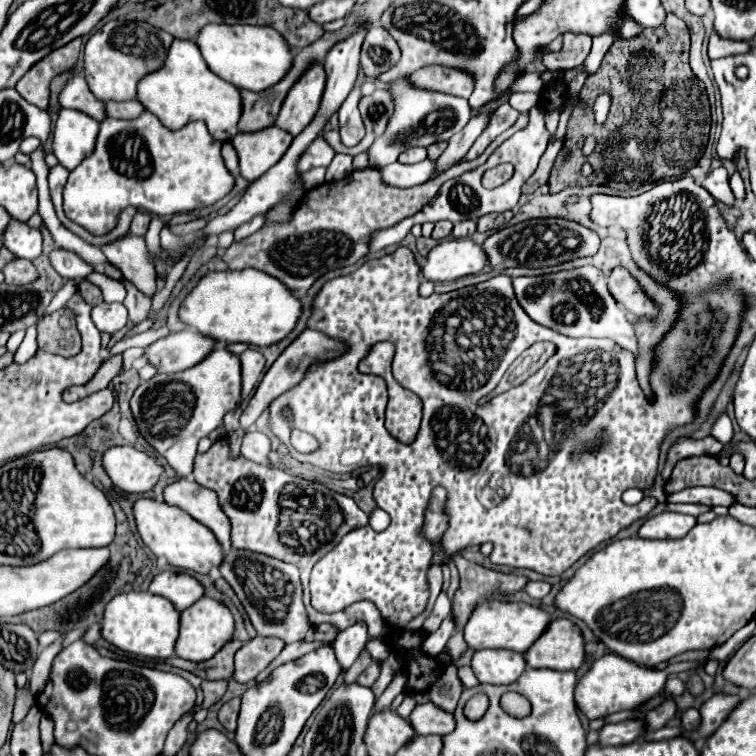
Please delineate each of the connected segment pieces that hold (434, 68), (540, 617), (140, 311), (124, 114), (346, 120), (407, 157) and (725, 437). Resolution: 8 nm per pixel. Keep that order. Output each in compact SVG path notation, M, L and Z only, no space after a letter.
M426 65L412 73L412 83L418 87L428 87L440 93L456 95L468 99L474 91L474 75L466 69L458 67L444 67L444 65Z
M486 599L474 607L468 623L464 625L464 641L474 651L478 651L478 649L512 649L512 651L524 653L540 637L540 631L544 631L544 627L550 621L552 621L552 617L534 605Z
M124 281L124 287L128 291L128 295L126 295L126 307L130 309L130 321L134 325L138 325L150 313L150 299L146 295L140 295L140 291L136 291L136 287L132 287L128 281Z
M132 99L132 101L108 101L106 103L106 115L108 117L116 117L116 119L136 119L136 115L140 115L144 111L144 107L140 107L140 101Z
M360 75L356 81L356 87L350 91L348 99L342 103L338 117L340 117L340 139L346 147L354 147L364 139L364 123L360 119L358 101L360 101L360 85L364 77Z
M412 147L412 149L406 149L398 161L400 163L418 163L418 161L424 161L426 159L426 149L424 147Z
M720 413L720 417L716 419L716 423L713 425L711 435L716 438L723 445L729 444L734 437L734 431L732 431L732 421L726 413Z

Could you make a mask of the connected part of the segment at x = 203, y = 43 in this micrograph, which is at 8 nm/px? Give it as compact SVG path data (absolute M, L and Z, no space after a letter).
M206 25L196 35L196 45L208 65L224 81L248 91L264 91L278 83L292 67L294 51L272 27L252 25Z

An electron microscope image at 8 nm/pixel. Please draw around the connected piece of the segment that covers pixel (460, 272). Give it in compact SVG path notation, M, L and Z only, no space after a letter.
M470 239L442 241L426 257L422 275L430 281L454 281L466 275L480 273L488 263L488 255L482 245Z

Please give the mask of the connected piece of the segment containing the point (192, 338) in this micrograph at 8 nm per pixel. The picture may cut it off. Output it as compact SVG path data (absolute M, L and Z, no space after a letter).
M184 329L146 347L146 359L158 369L158 373L176 373L198 365L212 353L214 347L214 339L192 329Z

